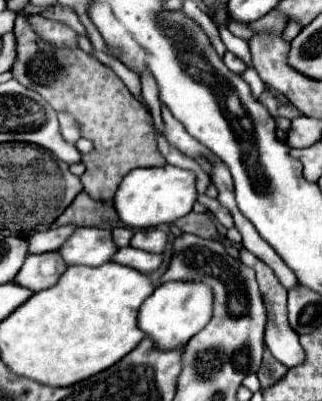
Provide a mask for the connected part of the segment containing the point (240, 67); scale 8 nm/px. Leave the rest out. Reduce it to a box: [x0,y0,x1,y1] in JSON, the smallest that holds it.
[223,53,245,73]

